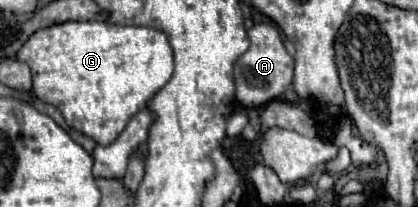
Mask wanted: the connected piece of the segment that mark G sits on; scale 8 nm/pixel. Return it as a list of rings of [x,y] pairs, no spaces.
[[[64,22],[38,30],[16,54],[32,70],[32,90],[42,102],[56,106],[66,124],[100,146],[112,144],[126,128],[130,118],[142,110],[156,92],[170,80],[174,70],[174,56],[164,32],[148,26],[124,26],[108,22]]]

